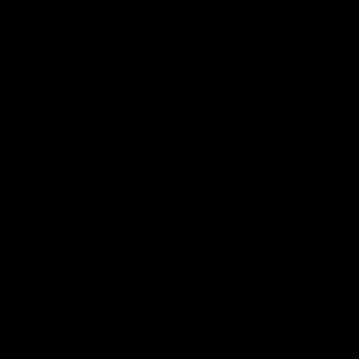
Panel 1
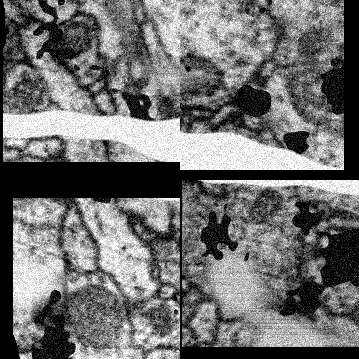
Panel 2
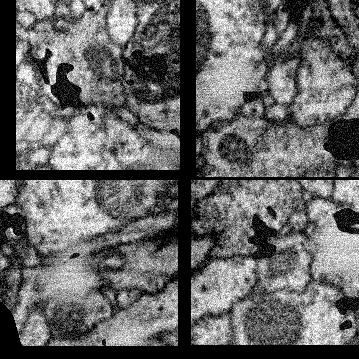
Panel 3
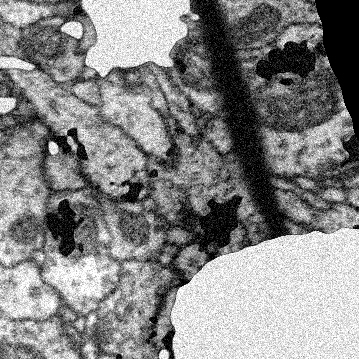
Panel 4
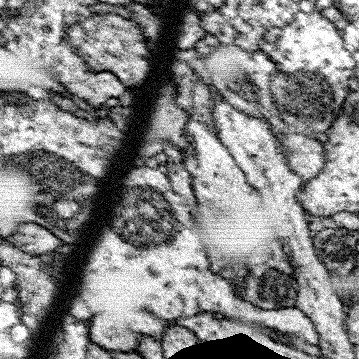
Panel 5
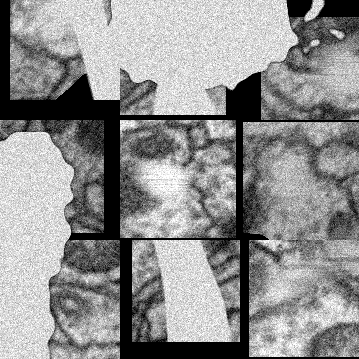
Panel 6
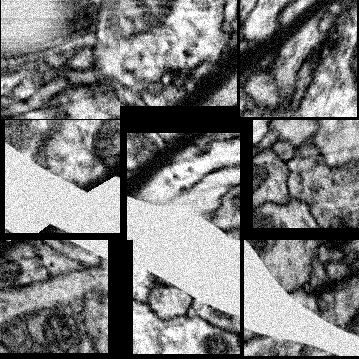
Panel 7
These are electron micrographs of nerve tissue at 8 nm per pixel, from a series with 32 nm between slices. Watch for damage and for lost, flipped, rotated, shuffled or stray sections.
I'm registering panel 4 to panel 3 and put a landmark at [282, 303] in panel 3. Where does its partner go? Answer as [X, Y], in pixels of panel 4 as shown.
[96, 236]

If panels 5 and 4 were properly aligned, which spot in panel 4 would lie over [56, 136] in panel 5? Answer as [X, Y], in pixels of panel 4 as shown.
[290, 146]

